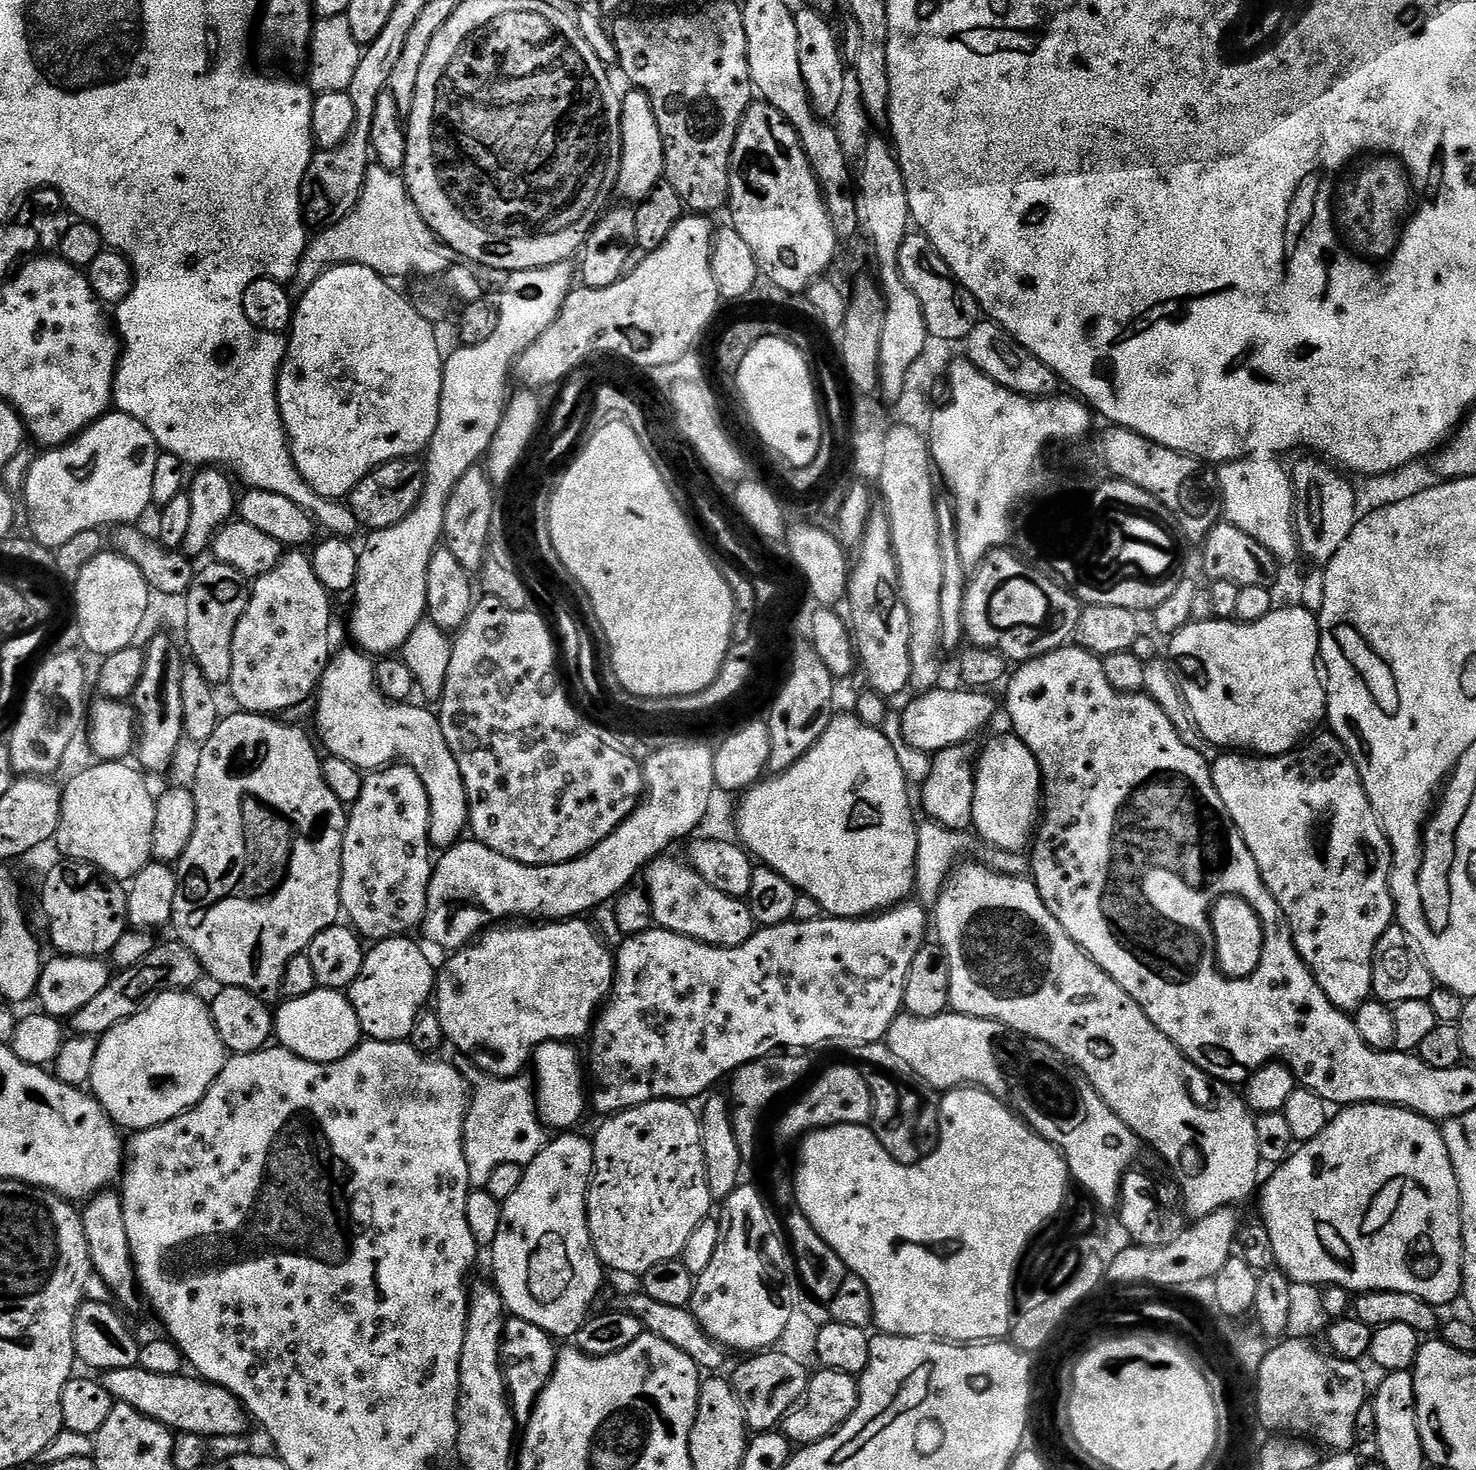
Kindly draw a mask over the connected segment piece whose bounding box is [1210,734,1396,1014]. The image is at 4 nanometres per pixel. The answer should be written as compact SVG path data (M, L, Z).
M1331 734L1319 736L1317 735L1307 746L1287 752L1284 756L1261 758L1255 754L1222 754L1217 760L1211 761L1210 767L1212 781L1218 790L1218 798L1222 798L1222 806L1228 811L1233 826L1242 834L1250 854L1254 854L1254 862L1258 866L1262 882L1278 902L1280 913L1283 914L1288 929L1292 931L1292 941L1296 944L1298 954L1304 959L1304 964L1312 971L1312 977L1318 982L1318 986L1326 994L1326 998L1330 1000L1332 1005L1342 1009L1343 1012L1352 1014L1372 996L1372 954L1376 949L1378 938L1394 924L1396 907L1392 902L1392 882L1390 879L1392 875L1392 848L1388 844L1388 835L1384 832L1384 825L1377 818L1370 798L1362 786L1356 763L1344 749L1344 744L1339 738Z

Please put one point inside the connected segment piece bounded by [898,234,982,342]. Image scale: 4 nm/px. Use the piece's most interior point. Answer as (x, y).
(949, 311)

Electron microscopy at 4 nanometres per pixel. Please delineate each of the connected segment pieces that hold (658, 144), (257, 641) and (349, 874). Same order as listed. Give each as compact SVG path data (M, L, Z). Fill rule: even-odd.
M628 90L623 93L620 102L620 137L622 154L620 169L616 179L616 192L624 202L645 200L656 185L664 180L664 147L654 110L648 101L648 95L639 90Z
M288 550L266 574L251 581L248 605L242 618L236 624L232 639L233 665L227 687L232 688L232 696L245 712L280 714L304 699L311 697L320 687L324 668L328 665L328 627L332 624L332 604L330 594L318 582L309 553L304 550Z
M403 762L393 763L391 766L384 766L381 772L367 773L364 776L364 785L362 786L362 794L358 794L356 803L351 805L348 812L348 825L344 831L344 841L342 842L342 878L340 879L340 906L343 915L348 916L347 923L365 941L379 942L381 940L389 940L395 936L403 936L411 933L411 928L421 923L424 917L424 907L426 906L426 894L428 893L428 882L432 877L433 857L428 857L428 848L430 849L430 841L428 839L428 795L426 794L426 786L422 786L422 778L418 778L416 771L408 764Z

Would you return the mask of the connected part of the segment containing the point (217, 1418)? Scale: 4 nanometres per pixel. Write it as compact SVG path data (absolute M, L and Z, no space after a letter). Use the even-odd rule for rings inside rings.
M137 1366L105 1372L102 1383L115 1403L138 1410L146 1418L165 1424L176 1434L189 1432L205 1438L240 1436L250 1425L250 1417L234 1393L192 1374L150 1374L150 1370Z

